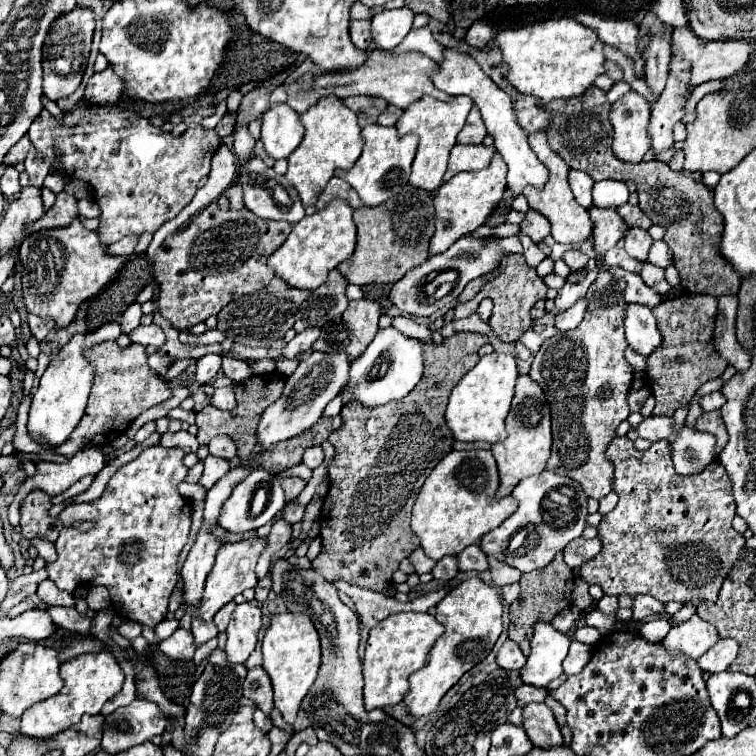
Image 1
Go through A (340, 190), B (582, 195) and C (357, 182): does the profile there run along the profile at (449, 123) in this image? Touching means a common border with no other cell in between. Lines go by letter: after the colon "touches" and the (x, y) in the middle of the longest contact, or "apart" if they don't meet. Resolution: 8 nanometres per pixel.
A: apart
B: apart
C: touches (416, 148)

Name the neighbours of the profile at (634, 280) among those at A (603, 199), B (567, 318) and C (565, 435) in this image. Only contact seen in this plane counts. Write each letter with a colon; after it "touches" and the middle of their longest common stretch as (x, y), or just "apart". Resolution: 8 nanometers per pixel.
A: apart
B: apart
C: touches (625, 284)

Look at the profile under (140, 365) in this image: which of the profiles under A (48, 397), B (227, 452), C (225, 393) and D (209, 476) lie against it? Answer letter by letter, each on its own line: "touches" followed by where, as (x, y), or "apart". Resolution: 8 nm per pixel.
A: touches (91, 386)
B: apart
C: apart
D: apart

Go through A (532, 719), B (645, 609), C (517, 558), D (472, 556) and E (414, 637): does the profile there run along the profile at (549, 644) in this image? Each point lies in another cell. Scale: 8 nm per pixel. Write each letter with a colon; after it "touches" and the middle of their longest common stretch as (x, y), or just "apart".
A: apart
B: apart
C: apart
D: apart
E: apart

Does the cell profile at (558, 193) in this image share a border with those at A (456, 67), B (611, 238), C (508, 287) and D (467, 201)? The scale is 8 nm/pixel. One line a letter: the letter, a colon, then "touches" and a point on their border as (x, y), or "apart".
A: touches (542, 164)
B: touches (592, 222)
C: apart
D: apart

